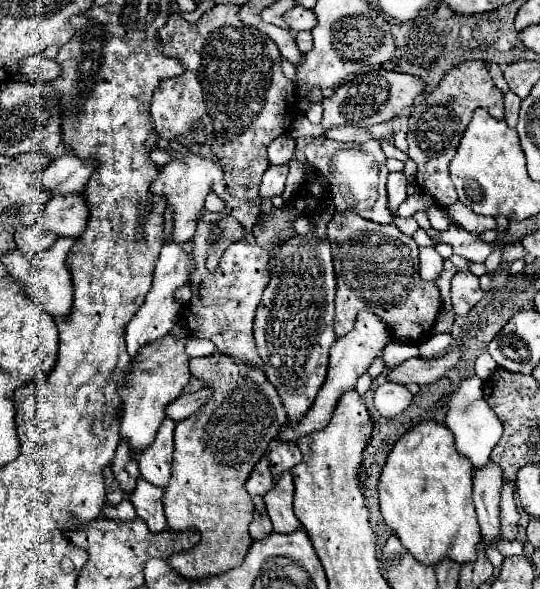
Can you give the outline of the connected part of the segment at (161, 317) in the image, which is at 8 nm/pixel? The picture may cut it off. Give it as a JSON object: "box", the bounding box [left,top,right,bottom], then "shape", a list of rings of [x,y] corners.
{"box":[126,242,194,358],"shape":[[[166,242],[160,250],[160,256],[158,256],[158,262],[156,262],[156,268],[154,268],[154,280],[152,280],[152,288],[150,292],[146,294],[146,300],[144,304],[138,308],[138,312],[132,316],[132,320],[128,322],[126,326],[126,346],[128,346],[128,354],[134,358],[138,356],[140,348],[150,342],[150,340],[156,340],[156,338],[162,338],[166,336],[178,322],[180,318],[180,304],[174,300],[174,290],[182,284],[188,284],[190,280],[190,270],[194,268],[194,262],[192,262],[192,256],[186,254],[182,250],[180,244],[174,244],[174,242]]]}

